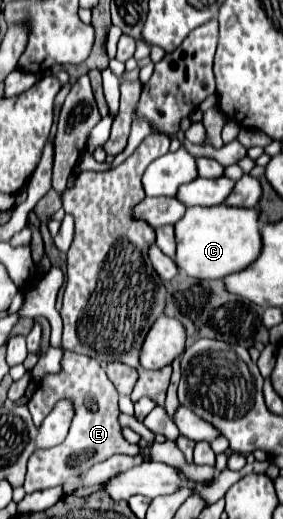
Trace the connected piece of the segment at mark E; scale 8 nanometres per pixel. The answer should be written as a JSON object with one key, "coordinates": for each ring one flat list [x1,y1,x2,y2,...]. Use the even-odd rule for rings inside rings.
{"coordinates":[[69,351,63,353,63,371,57,375,47,375,41,381,35,395,31,397,31,401,27,403,27,407,31,409,35,427,39,427,43,419,53,411,55,403,61,399,73,401,73,407,75,407,73,427,69,427,65,443,53,449,45,449,45,451,38,449,31,455,23,484,27,493,63,485,69,477,85,473,95,463,105,461,115,453,125,453,125,455,139,453,139,445,127,443,121,435,121,427,117,421,119,393,113,389,113,383,109,381,109,377,105,375,105,371,101,369,97,361,93,361,91,357,79,355,79,353,69,353]]}

